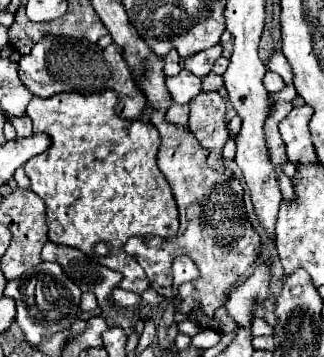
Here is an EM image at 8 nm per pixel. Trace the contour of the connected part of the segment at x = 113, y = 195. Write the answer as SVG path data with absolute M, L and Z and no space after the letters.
M106 90L102 94L56 94L52 98L32 98L26 116L34 124L34 132L44 132L52 138L52 146L24 164L30 178L30 188L46 204L48 240L82 250L86 256L98 260L98 264L122 274L118 288L142 294L150 288L144 270L134 256L124 252L124 244L130 236L176 236L178 232L178 208L172 196L172 188L156 166L156 154L160 148L160 134L152 124L128 122L116 114L116 92Z

